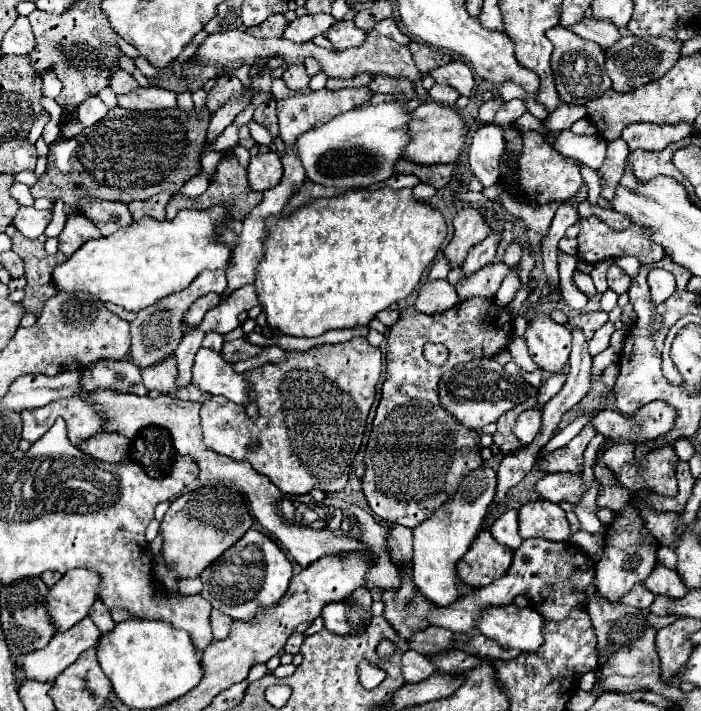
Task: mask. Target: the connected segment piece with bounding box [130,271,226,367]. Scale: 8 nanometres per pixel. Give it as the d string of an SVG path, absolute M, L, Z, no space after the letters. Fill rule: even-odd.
M204 271L200 273L184 291L170 295L168 299L158 301L152 307L146 307L138 311L138 317L130 323L130 335L132 335L132 347L130 347L130 359L138 367L150 367L158 363L160 359L172 355L182 341L182 321L186 309L202 295L210 291L224 291L226 289L226 273L224 271Z

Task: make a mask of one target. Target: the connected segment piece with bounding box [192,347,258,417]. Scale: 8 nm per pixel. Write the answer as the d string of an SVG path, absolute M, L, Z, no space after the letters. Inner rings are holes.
M204 347L198 349L192 365L192 383L198 385L202 391L208 391L212 395L222 395L234 403L244 405L250 417L258 415L256 401L248 397L246 379L242 377L242 373L236 373L232 365L226 363L224 357L216 351Z

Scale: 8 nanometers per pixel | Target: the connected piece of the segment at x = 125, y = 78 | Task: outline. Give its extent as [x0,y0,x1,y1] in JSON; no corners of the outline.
[108,69,138,95]

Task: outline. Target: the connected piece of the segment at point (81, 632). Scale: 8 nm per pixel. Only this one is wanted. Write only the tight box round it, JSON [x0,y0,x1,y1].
[16,617,98,681]

